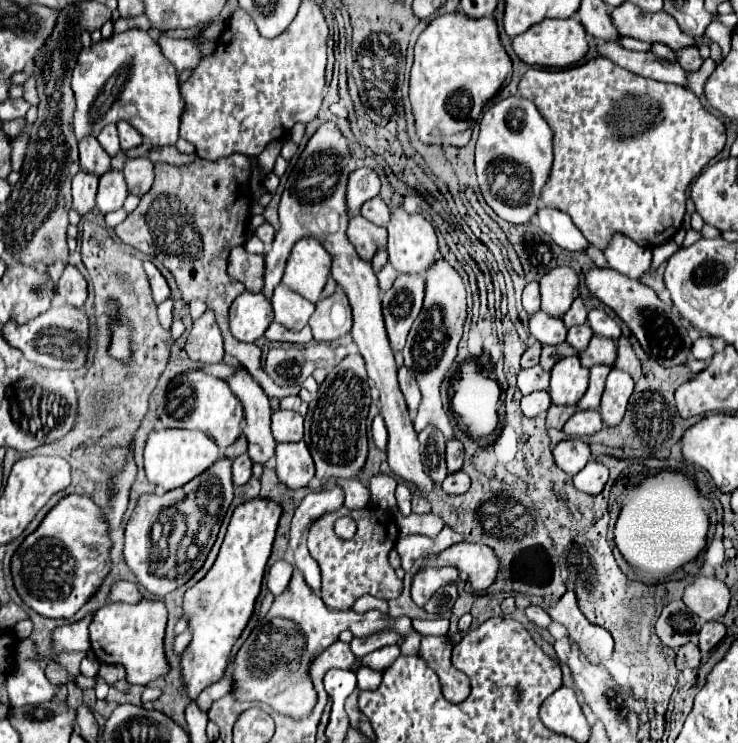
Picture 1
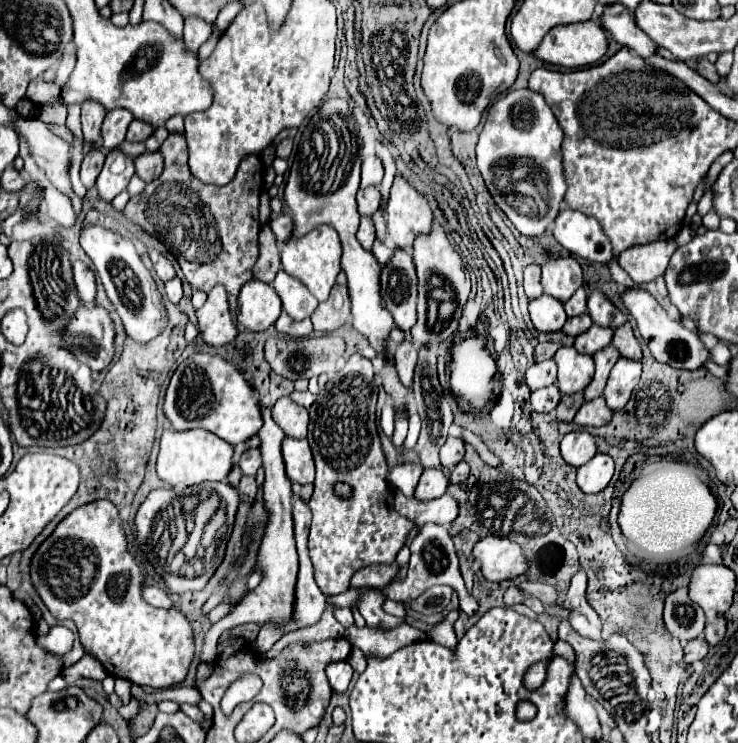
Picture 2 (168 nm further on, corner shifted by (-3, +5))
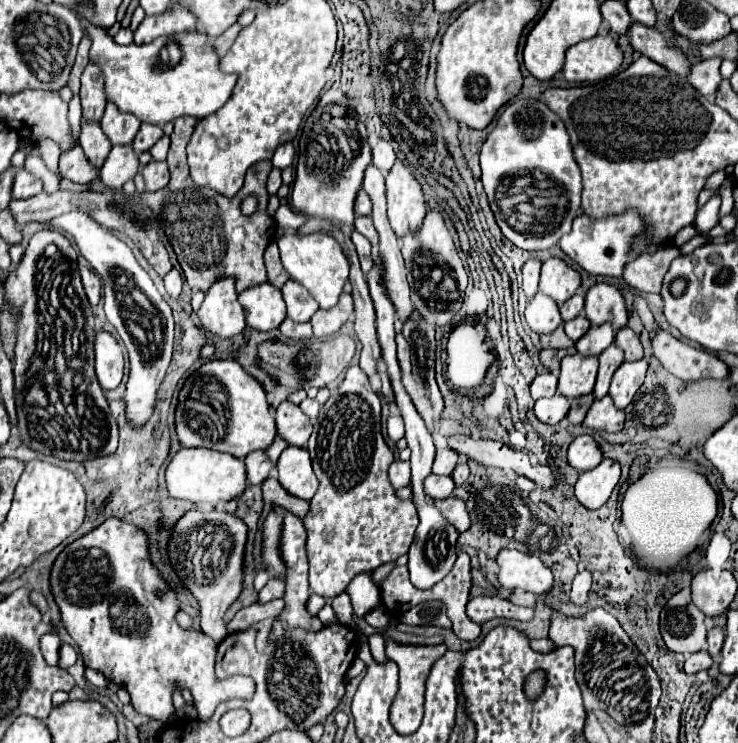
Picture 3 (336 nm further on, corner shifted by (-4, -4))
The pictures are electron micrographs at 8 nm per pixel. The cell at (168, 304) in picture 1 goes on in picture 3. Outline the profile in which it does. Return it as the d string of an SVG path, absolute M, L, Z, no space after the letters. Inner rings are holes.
M170 269L168 275L164 275L164 287L166 287L166 291L170 293L172 299L178 299L178 295L182 291L182 277L176 269Z

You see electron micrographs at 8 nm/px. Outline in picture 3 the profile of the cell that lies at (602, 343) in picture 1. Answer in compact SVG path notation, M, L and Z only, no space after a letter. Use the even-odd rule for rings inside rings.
M602 323L600 327L590 327L588 333L578 339L576 349L580 355L588 357L588 355L600 355L604 349L608 349L608 345L614 343L614 329L610 323Z

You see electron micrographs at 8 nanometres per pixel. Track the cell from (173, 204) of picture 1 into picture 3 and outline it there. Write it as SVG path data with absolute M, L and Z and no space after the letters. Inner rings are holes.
M180 117L174 121L174 131L170 135L172 145L168 151L168 167L172 173L172 179L168 187L156 191L156 193L142 193L142 201L156 213L164 233L168 235L178 261L184 269L186 283L192 289L206 291L216 279L220 277L236 277L236 291L242 293L248 287L260 285L266 281L266 269L264 269L264 249L272 241L276 233L276 221L268 217L268 191L266 191L266 179L272 171L270 161L254 163L248 173L244 187L240 189L240 195L228 199L220 193L196 187L188 173L186 163L186 143L190 141L190 135L196 127L198 119L192 117ZM254 193L258 197L258 211L252 217L244 217L240 213L240 203L246 195Z

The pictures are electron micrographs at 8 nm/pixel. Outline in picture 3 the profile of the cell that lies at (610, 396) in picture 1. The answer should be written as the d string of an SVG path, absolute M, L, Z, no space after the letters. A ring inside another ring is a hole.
M640 359L640 361L624 361L614 377L612 377L612 385L610 385L610 397L614 399L614 405L618 409L624 409L632 397L636 395L636 391L640 389L640 385L644 383L646 377L646 369L648 369L648 361Z

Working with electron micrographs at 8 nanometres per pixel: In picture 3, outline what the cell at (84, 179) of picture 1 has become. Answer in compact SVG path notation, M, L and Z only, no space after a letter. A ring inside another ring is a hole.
M82 117L82 129L80 129L80 139L78 145L84 149L86 157L96 165L102 167L106 155L112 149L112 143L108 141L108 137L104 135L104 131L100 129L98 123L88 123L88 119Z

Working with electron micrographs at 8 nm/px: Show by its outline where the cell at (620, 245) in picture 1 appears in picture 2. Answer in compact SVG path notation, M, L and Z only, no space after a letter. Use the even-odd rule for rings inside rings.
M675 240L651 242L651 244L633 246L633 248L623 250L617 260L635 284L643 284L643 282L655 280L657 276L665 272L669 258L675 250L677 250Z

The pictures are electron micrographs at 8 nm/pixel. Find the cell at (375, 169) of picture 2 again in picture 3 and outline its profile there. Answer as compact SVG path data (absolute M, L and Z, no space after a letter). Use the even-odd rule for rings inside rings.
M380 139L380 141L376 143L376 147L372 149L372 163L374 163L382 173L388 173L388 171L392 169L394 161L396 161L396 153L394 153L392 145L390 145L388 141Z

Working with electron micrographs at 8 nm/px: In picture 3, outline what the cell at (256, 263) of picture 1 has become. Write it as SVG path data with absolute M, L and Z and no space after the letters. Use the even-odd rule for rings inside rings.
M272 241L264 253L264 261L266 261L266 271L268 271L268 281L274 283L276 287L282 287L290 275L286 273L286 269L280 263L280 255L278 255L278 245Z

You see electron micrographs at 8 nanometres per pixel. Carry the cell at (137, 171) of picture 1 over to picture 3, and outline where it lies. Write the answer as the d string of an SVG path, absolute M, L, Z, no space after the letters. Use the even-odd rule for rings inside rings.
M150 161L142 169L142 175L146 181L146 191L160 191L170 181L170 171L168 171L166 161Z

